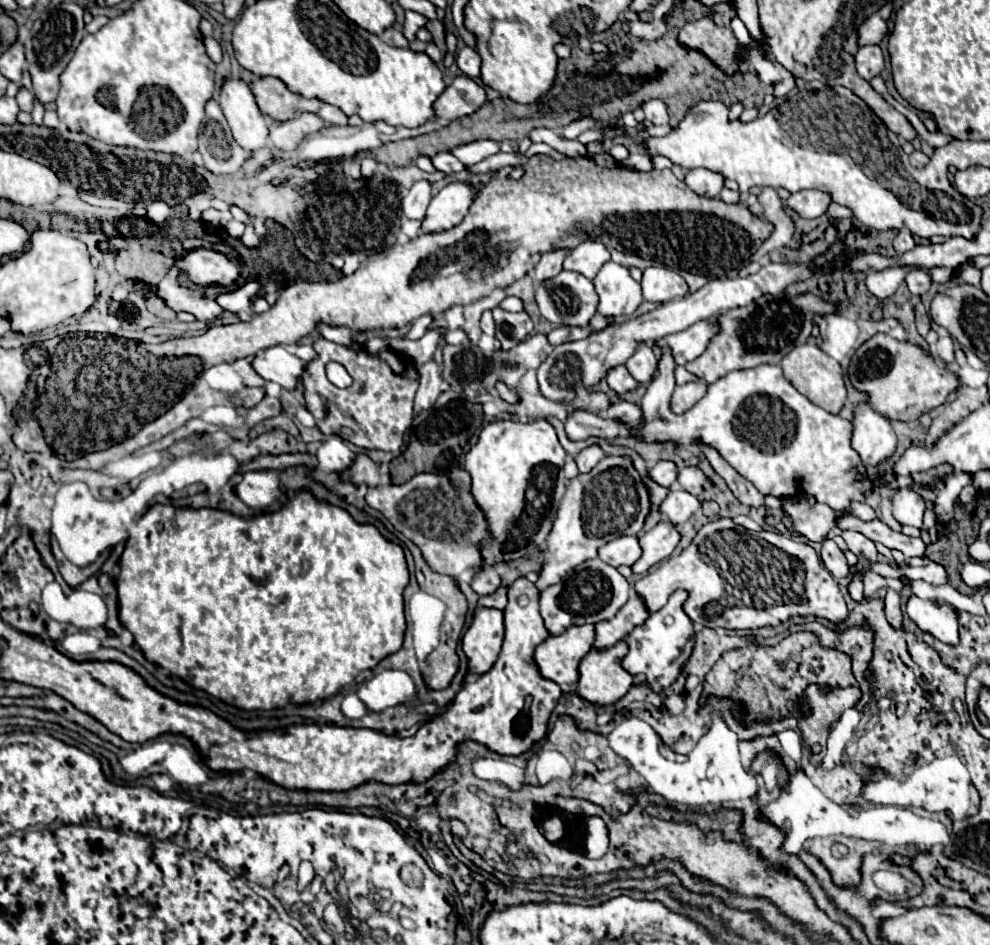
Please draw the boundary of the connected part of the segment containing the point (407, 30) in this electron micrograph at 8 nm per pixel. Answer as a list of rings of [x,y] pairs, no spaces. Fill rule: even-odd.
[[[405,11],[405,25],[403,25],[403,33],[408,41],[415,39],[417,29],[421,29],[427,23],[427,19],[415,11]]]

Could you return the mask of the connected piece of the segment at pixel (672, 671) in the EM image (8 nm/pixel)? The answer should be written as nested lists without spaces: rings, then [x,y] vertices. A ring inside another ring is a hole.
[[[677,589],[667,605],[659,611],[655,611],[643,625],[635,627],[629,635],[627,635],[627,643],[629,643],[629,653],[623,659],[623,667],[631,673],[631,675],[645,675],[645,683],[649,687],[653,687],[653,691],[661,691],[665,687],[669,687],[681,667],[685,665],[685,661],[691,655],[693,649],[693,625],[691,619],[687,617],[687,613],[683,613],[683,601],[687,601],[687,591]]]

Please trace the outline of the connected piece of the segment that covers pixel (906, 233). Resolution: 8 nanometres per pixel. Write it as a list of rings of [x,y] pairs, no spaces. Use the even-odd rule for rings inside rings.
[[[901,229],[899,235],[897,235],[895,241],[893,241],[893,247],[895,247],[895,251],[897,251],[899,255],[903,255],[903,253],[915,249],[915,241],[913,241],[911,231],[909,231],[909,229]]]

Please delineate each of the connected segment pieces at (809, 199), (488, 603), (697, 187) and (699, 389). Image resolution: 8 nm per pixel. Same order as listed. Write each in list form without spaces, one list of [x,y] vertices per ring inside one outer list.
[[[807,189],[807,191],[797,191],[787,199],[787,205],[791,209],[795,209],[801,217],[807,219],[815,219],[827,213],[829,205],[831,205],[831,195],[823,193],[819,189]]]
[[[499,587],[493,595],[485,595],[479,599],[479,607],[495,607],[503,610],[505,605],[507,605],[507,587]]]
[[[691,169],[685,175],[685,185],[703,197],[719,197],[723,187],[723,175],[709,169]]]
[[[693,381],[685,385],[677,385],[671,397],[671,411],[673,413],[685,413],[691,409],[707,391],[707,383],[703,381]]]

